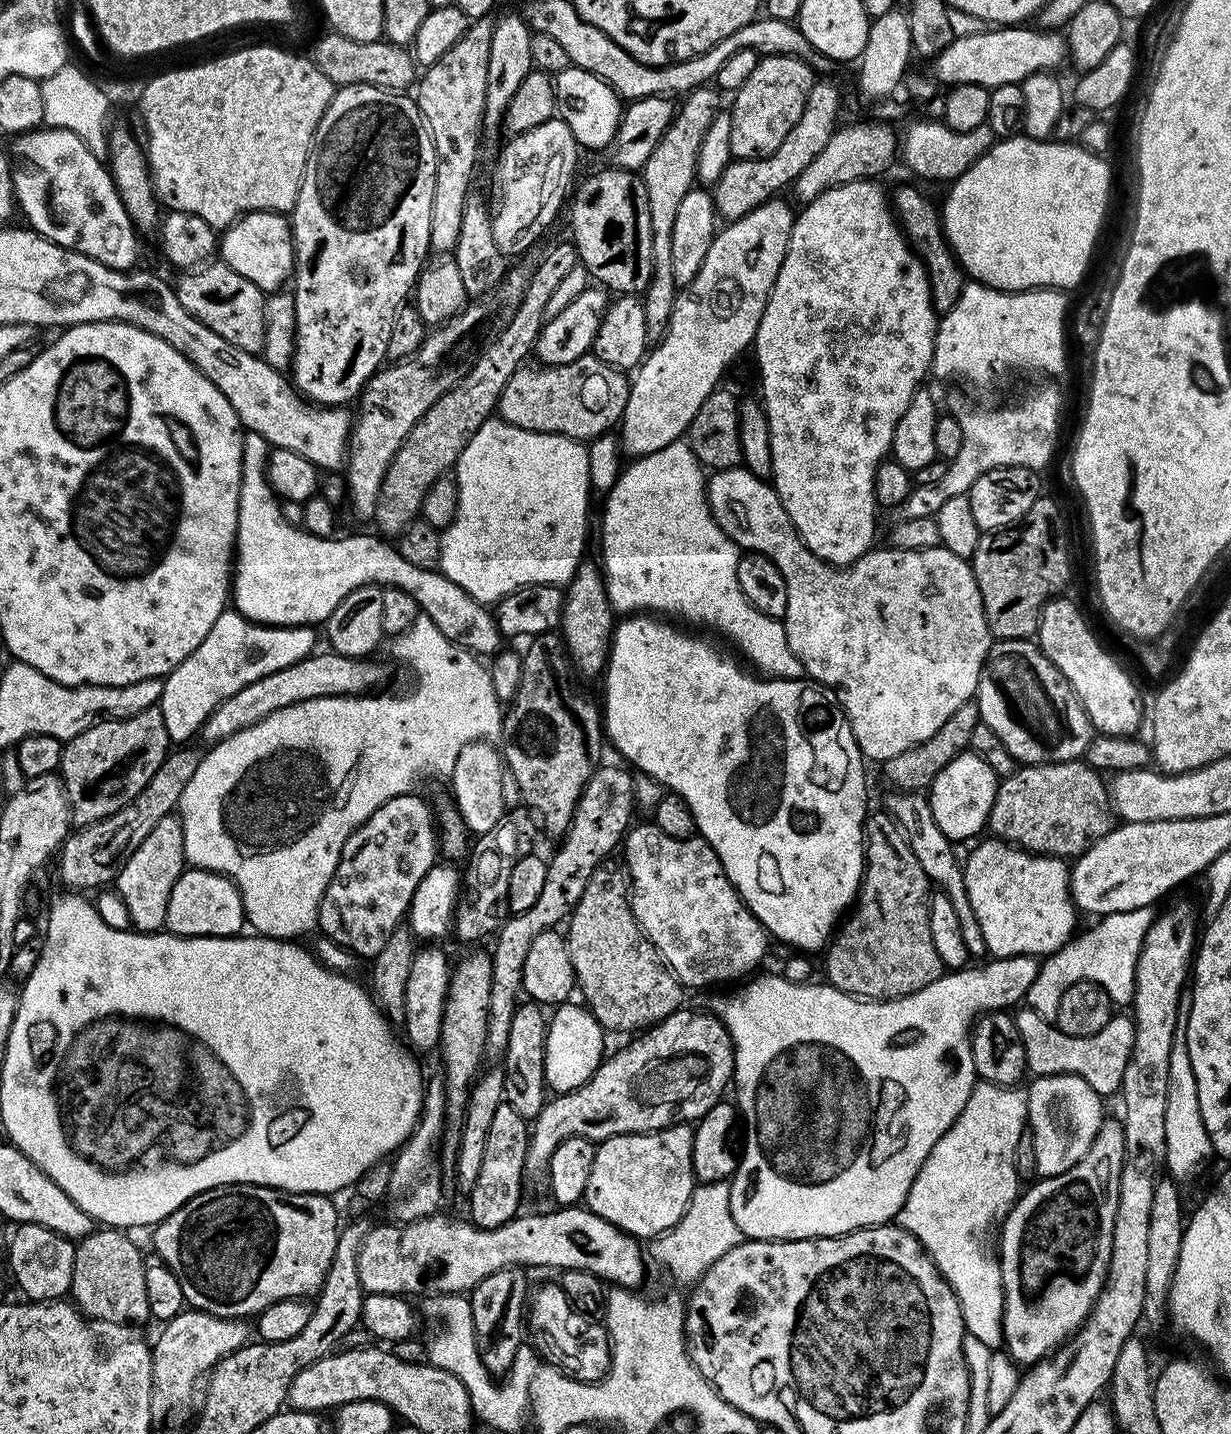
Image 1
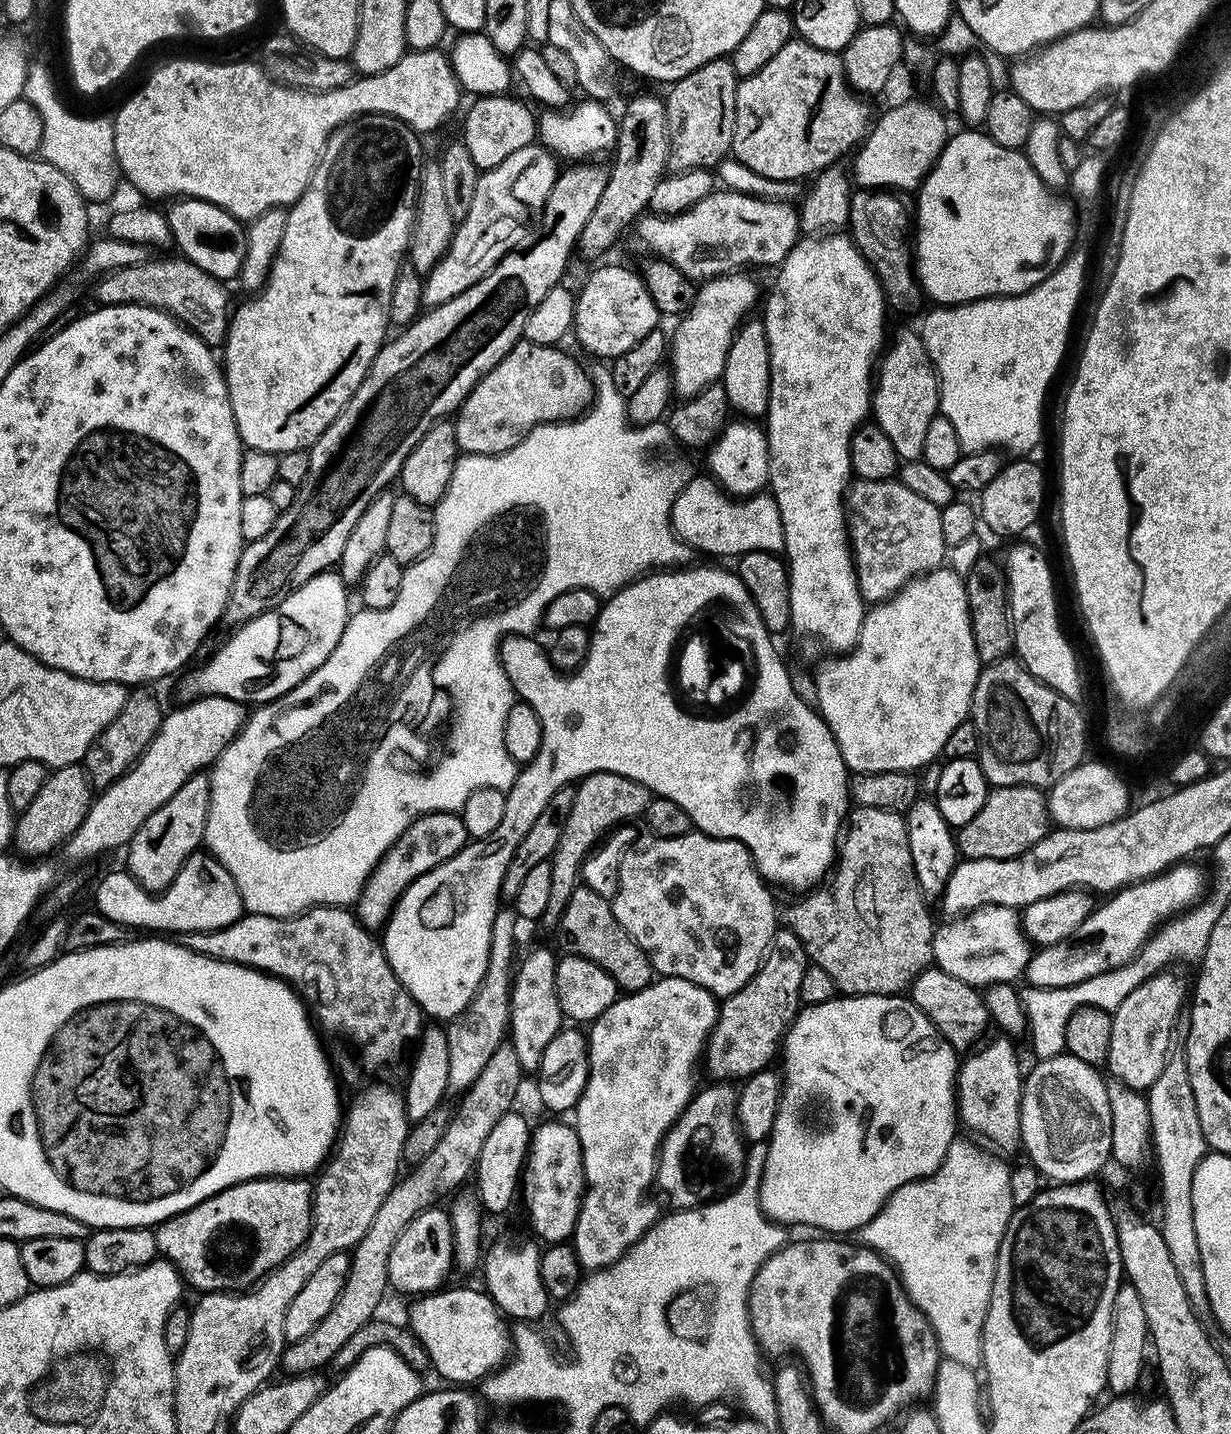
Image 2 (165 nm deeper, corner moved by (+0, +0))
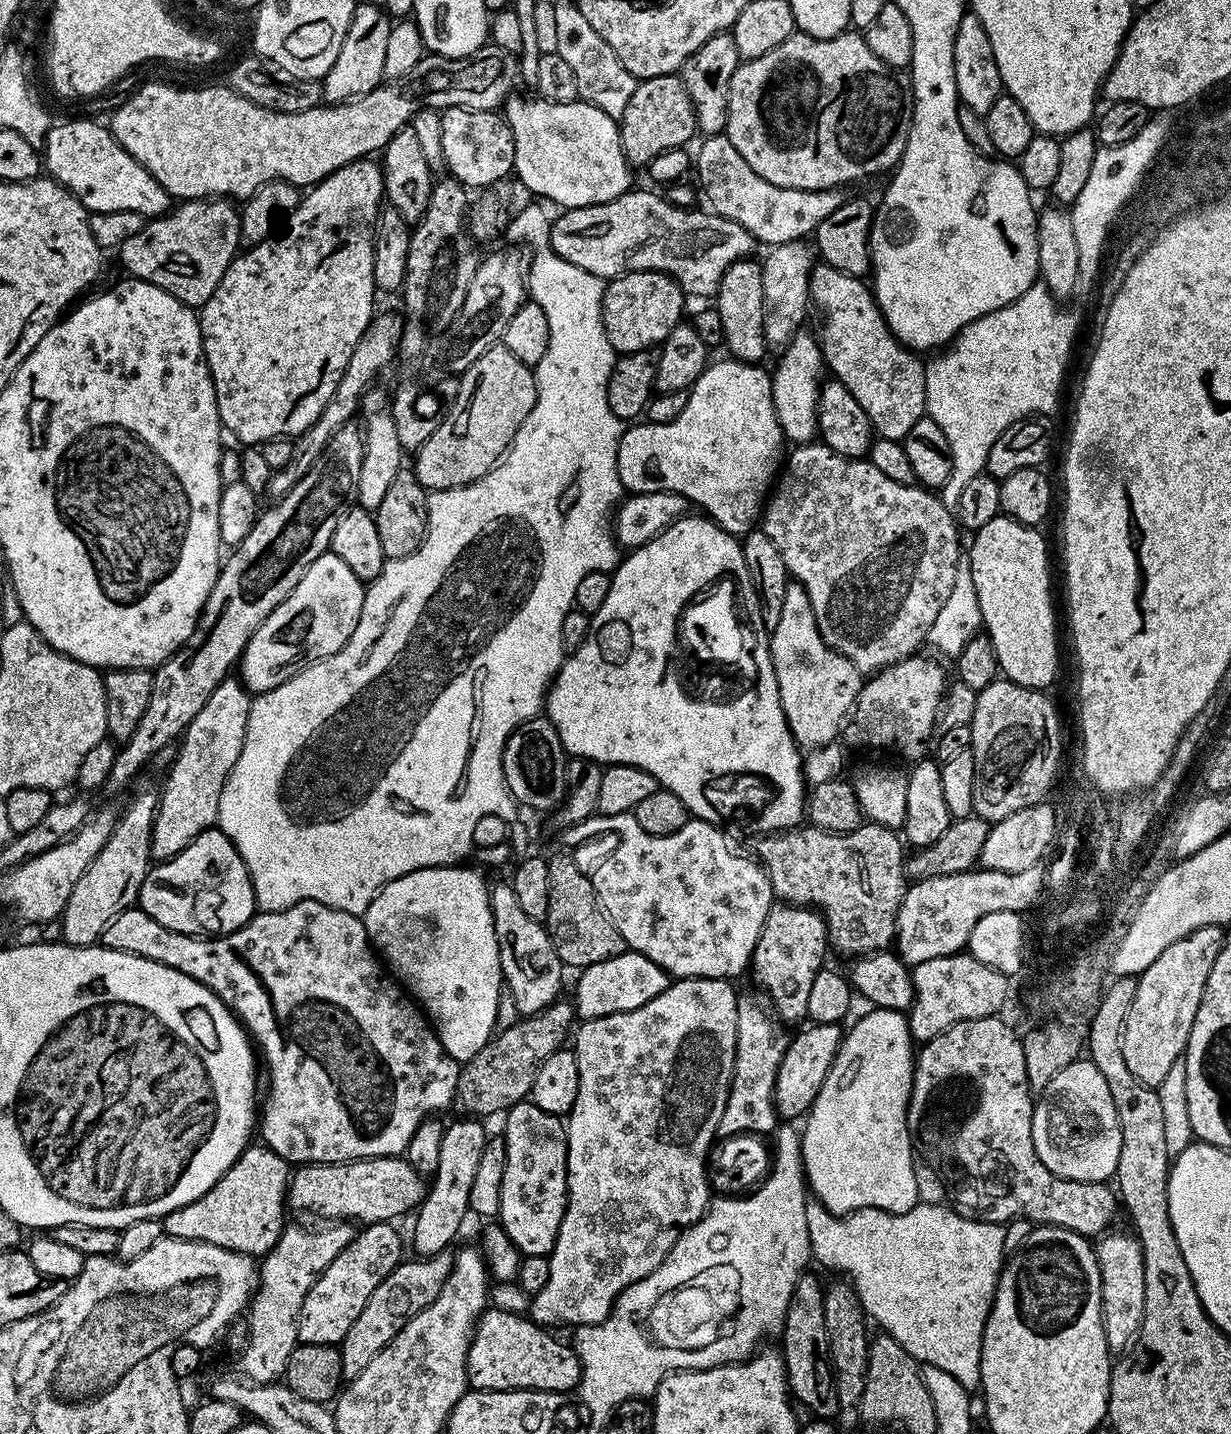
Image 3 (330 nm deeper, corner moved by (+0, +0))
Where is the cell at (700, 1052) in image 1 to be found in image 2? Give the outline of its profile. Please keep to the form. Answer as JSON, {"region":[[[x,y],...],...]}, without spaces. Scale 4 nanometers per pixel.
{"region":[[[777,927],[772,945],[764,953],[760,969],[734,993],[723,997],[716,1013],[716,1025],[708,1035],[704,1046],[703,1067],[708,1067],[711,1079],[716,1082],[732,1082],[735,1076],[747,1078],[755,1072],[765,1071],[772,1059],[777,1059],[782,1048],[784,1033],[800,1011],[799,988],[802,974],[806,974],[810,961],[798,934],[789,928]]]}

